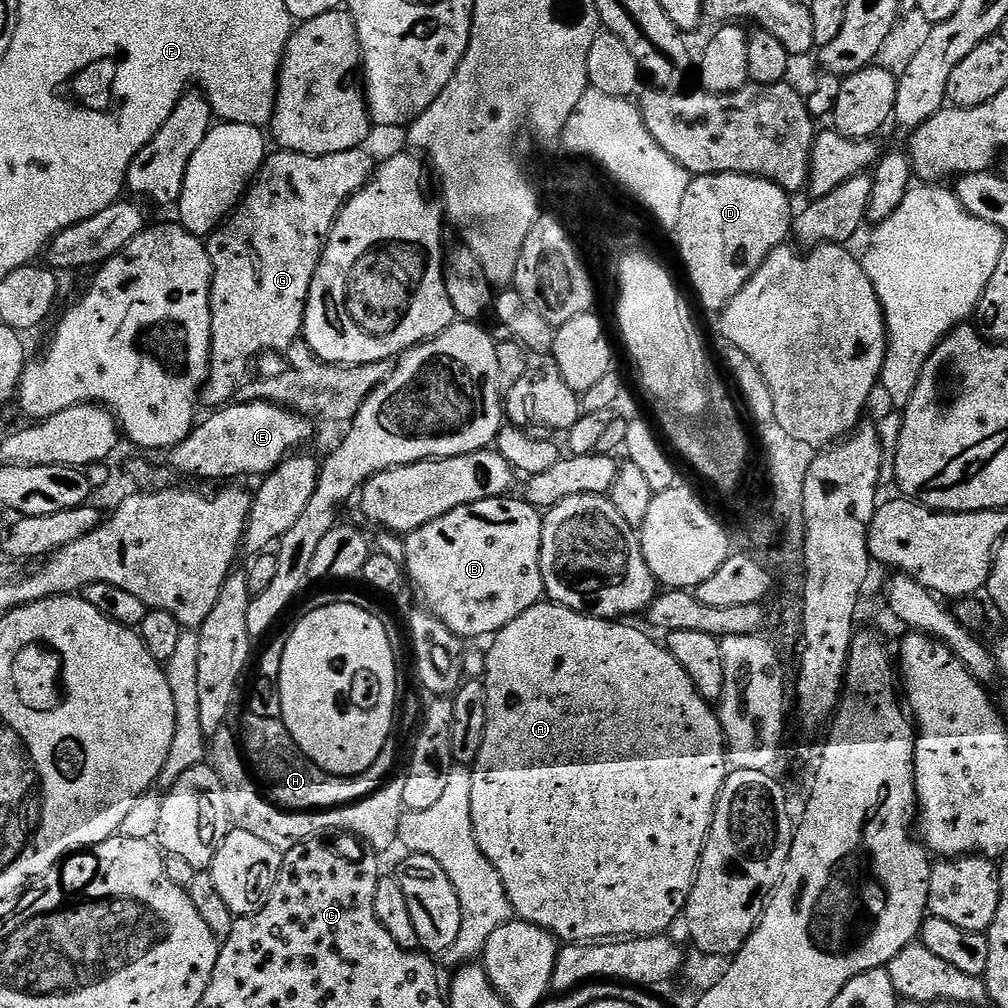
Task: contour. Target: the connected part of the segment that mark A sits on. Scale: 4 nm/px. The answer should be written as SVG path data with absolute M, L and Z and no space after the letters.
M541 602L530 606L530 610L526 610L526 614L518 614L518 618L514 618L514 622L510 622L501 632L491 637L489 644L492 645L486 648L488 661L482 677L482 683L486 690L486 734L482 738L482 750L478 750L478 758L475 764L471 765L470 818L474 822L474 838L478 838L478 846L482 850L482 854L486 854L486 858L490 858L494 870L498 870L498 874L502 874L502 886L506 886L506 894L512 903L513 913L528 924L546 930L550 935L555 936L557 941L564 944L595 944L621 938L658 936L667 933L676 921L683 917L684 907L688 904L688 899L692 893L700 859L710 834L712 815L716 809L722 786L726 782L730 771L728 750L724 743L724 731L720 725L717 709L710 706L709 701L702 698L702 694L698 694L694 682L690 682L690 674L686 674L686 670L682 670L680 663L669 654L663 643L655 644L647 636L649 633L643 627L641 627L642 629L631 628L628 624L631 623L600 620L596 616L584 616L581 612L575 612L561 604Z

